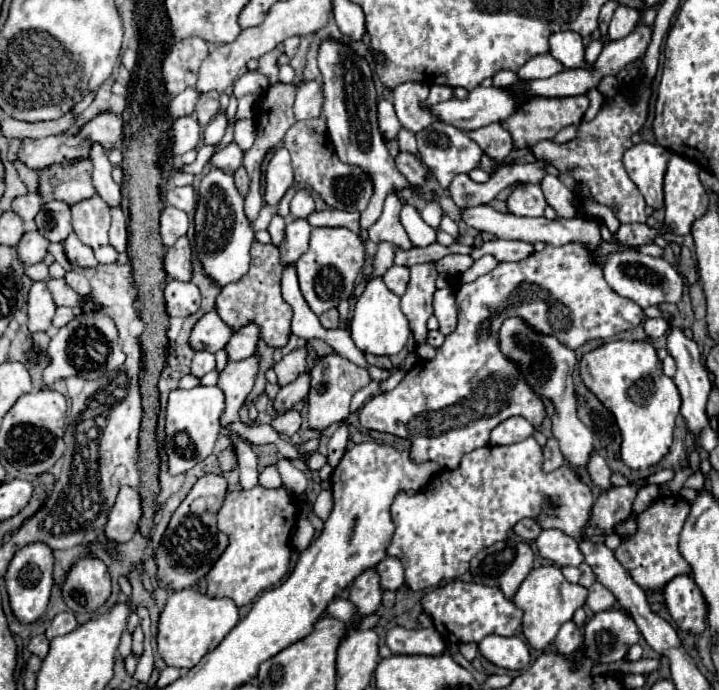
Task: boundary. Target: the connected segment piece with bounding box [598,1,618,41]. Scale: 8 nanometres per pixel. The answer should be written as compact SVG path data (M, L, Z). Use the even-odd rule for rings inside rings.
M608 1L604 7L602 7L602 11L600 11L600 39L602 41L608 41L608 35L606 35L606 31L608 31L608 25L610 25L610 19L612 19L612 13L616 11L616 7L618 7L618 3L616 1Z

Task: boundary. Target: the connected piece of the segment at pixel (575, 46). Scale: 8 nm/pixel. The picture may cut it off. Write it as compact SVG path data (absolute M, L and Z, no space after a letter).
M560 31L550 37L550 53L570 69L590 67L584 63L584 43L574 31Z

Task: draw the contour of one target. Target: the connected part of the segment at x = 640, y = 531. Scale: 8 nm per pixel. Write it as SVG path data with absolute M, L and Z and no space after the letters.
M680 495L660 497L646 511L634 515L634 521L638 525L636 533L620 535L622 543L614 551L616 559L640 587L660 591L672 577L690 573L690 565L686 563L686 559L682 559L678 551L678 535L682 533L688 515L690 515L690 503L686 503Z

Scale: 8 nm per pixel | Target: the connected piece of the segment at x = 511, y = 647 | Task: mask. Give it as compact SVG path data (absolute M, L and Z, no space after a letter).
M488 635L486 639L480 641L478 649L490 663L504 669L520 671L520 669L526 669L530 663L528 643L518 635L512 635L512 637Z

